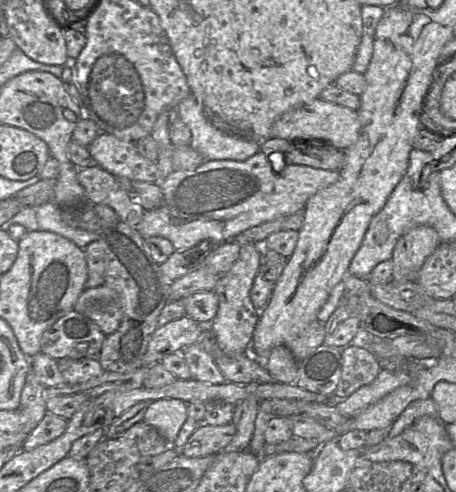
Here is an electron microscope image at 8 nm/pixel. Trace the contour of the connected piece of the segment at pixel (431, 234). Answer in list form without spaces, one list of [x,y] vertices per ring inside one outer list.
[[[419,225],[407,230],[393,250],[392,281],[415,281],[425,260],[440,244],[436,230],[430,226]]]

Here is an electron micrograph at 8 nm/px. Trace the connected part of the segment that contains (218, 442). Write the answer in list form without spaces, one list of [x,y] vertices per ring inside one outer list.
[[[231,422],[226,425],[208,425],[200,423],[188,438],[179,454],[186,457],[203,457],[217,454],[231,442],[236,428]]]

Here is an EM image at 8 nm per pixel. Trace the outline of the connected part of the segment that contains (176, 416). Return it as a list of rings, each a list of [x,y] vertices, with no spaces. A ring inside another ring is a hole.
[[[165,398],[149,403],[143,421],[156,428],[172,446],[187,417],[186,402]]]

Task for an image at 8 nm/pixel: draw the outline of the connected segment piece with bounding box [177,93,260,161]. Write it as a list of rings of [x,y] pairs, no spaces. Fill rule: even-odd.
[[[191,93],[177,105],[177,118],[189,128],[190,146],[200,153],[205,161],[245,161],[259,152],[260,142],[230,135],[214,127]]]

